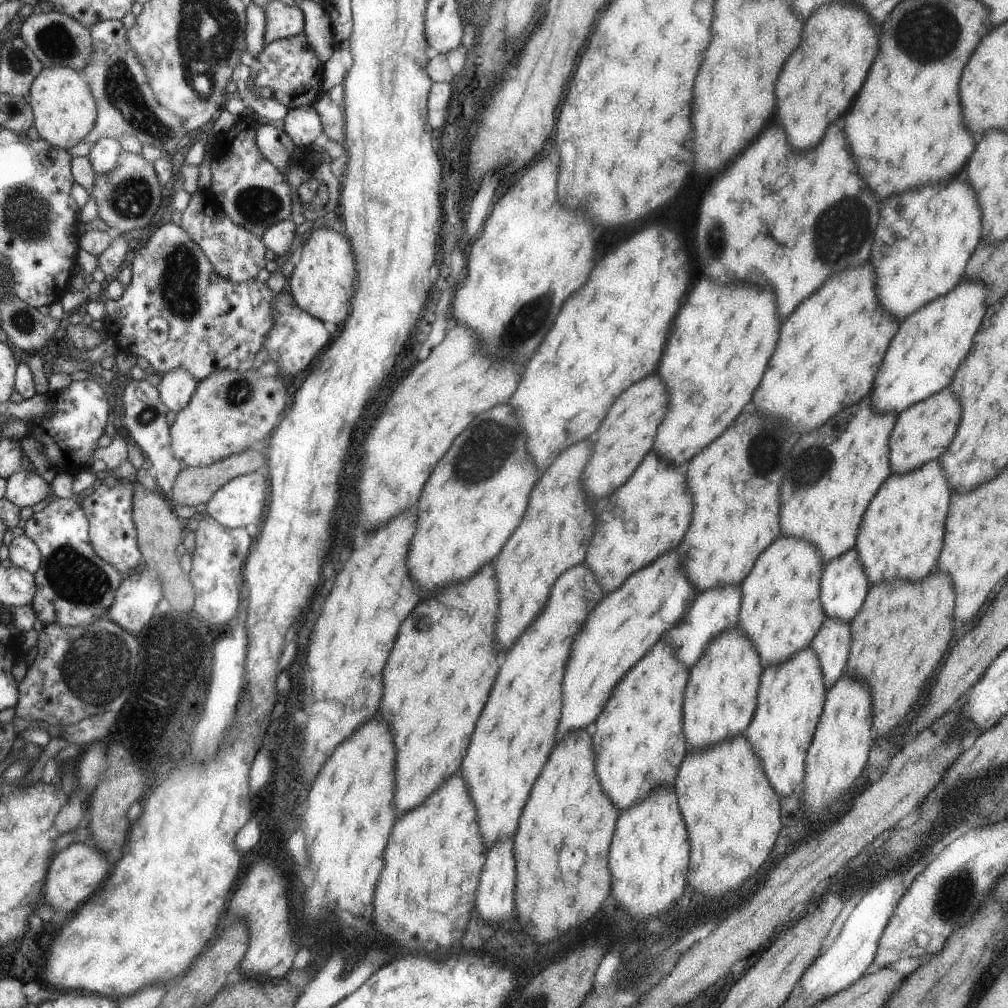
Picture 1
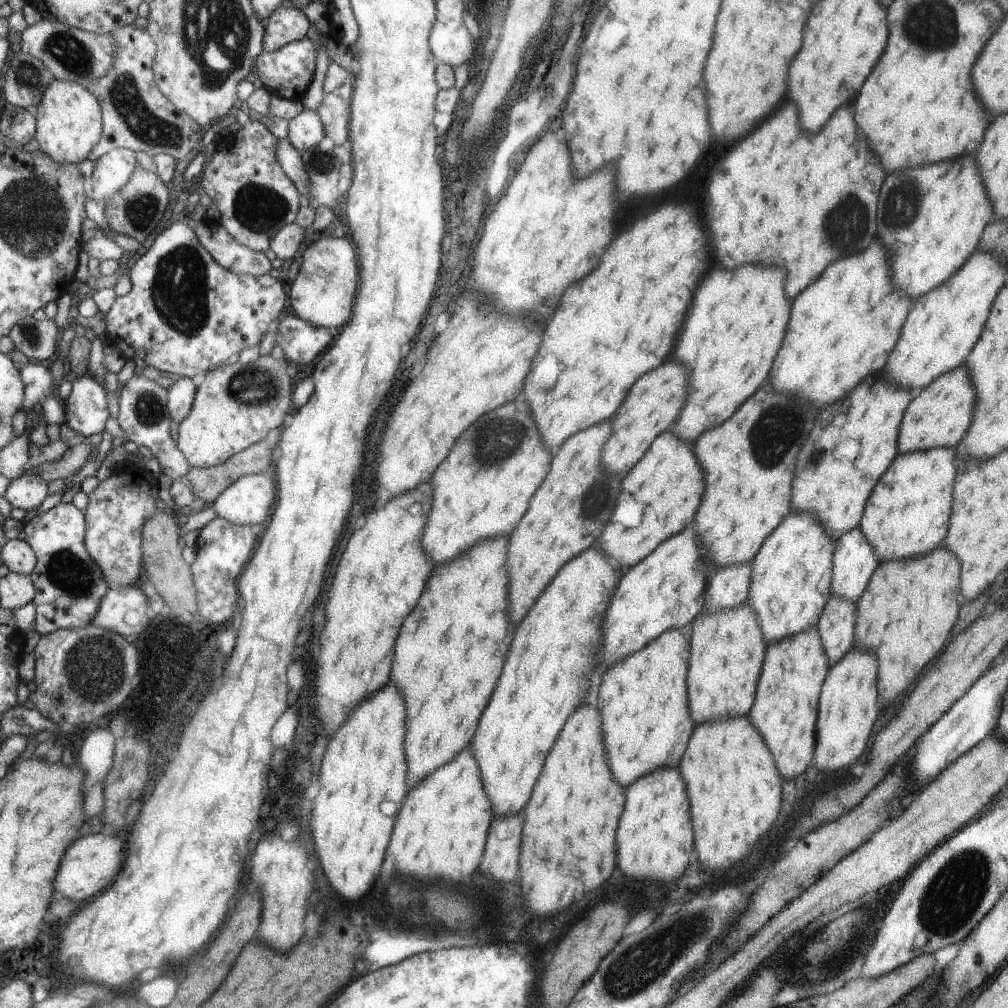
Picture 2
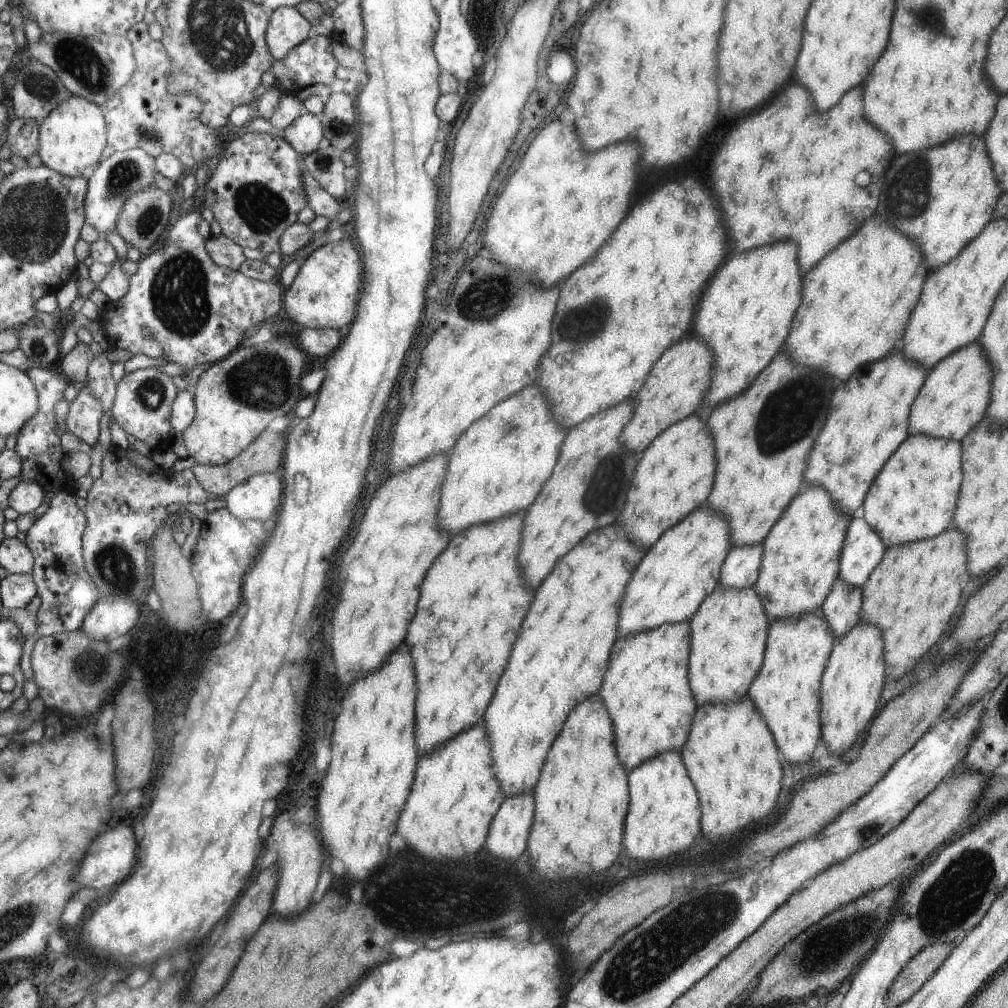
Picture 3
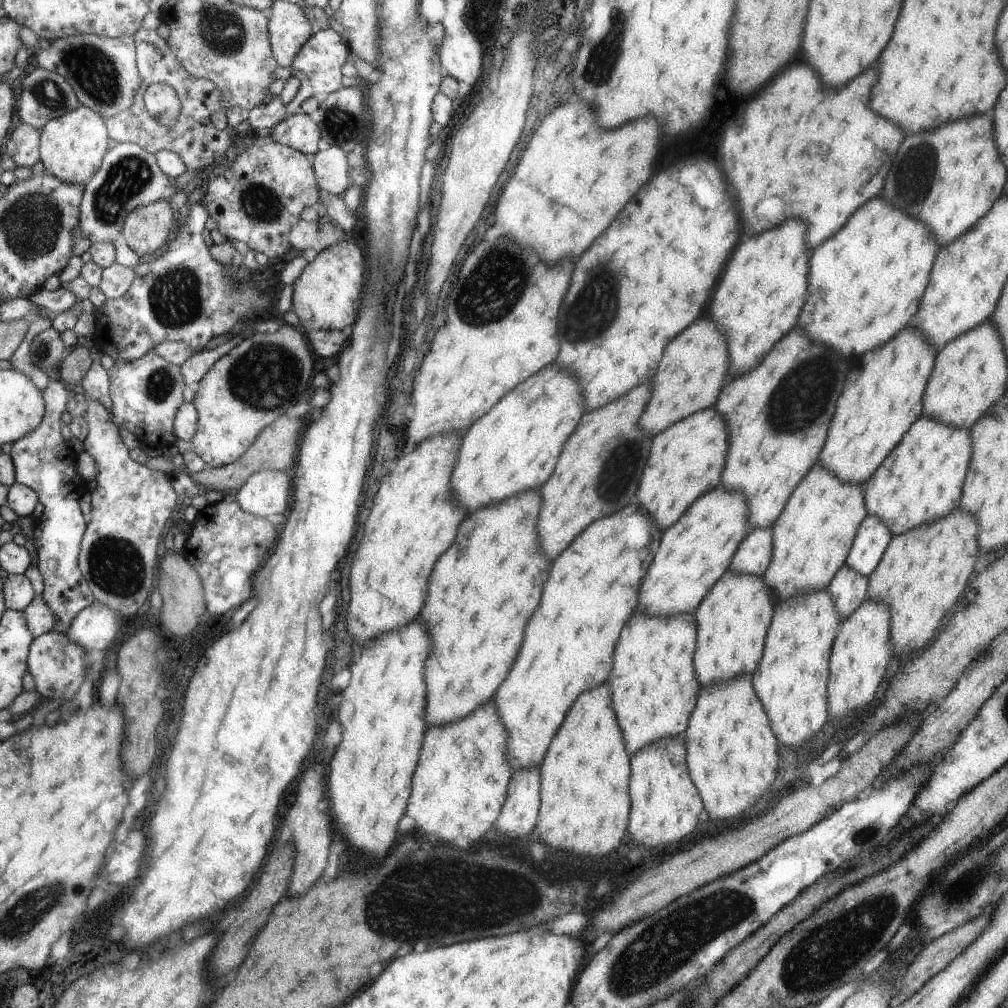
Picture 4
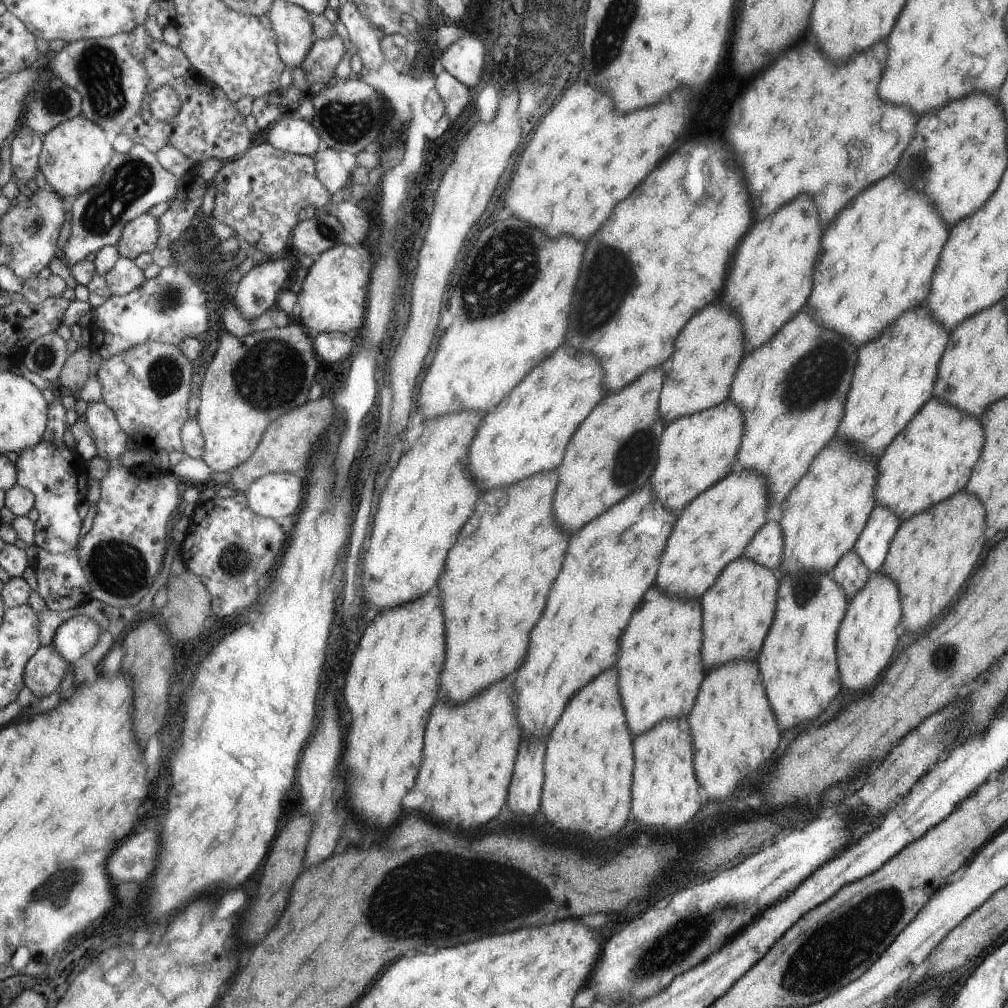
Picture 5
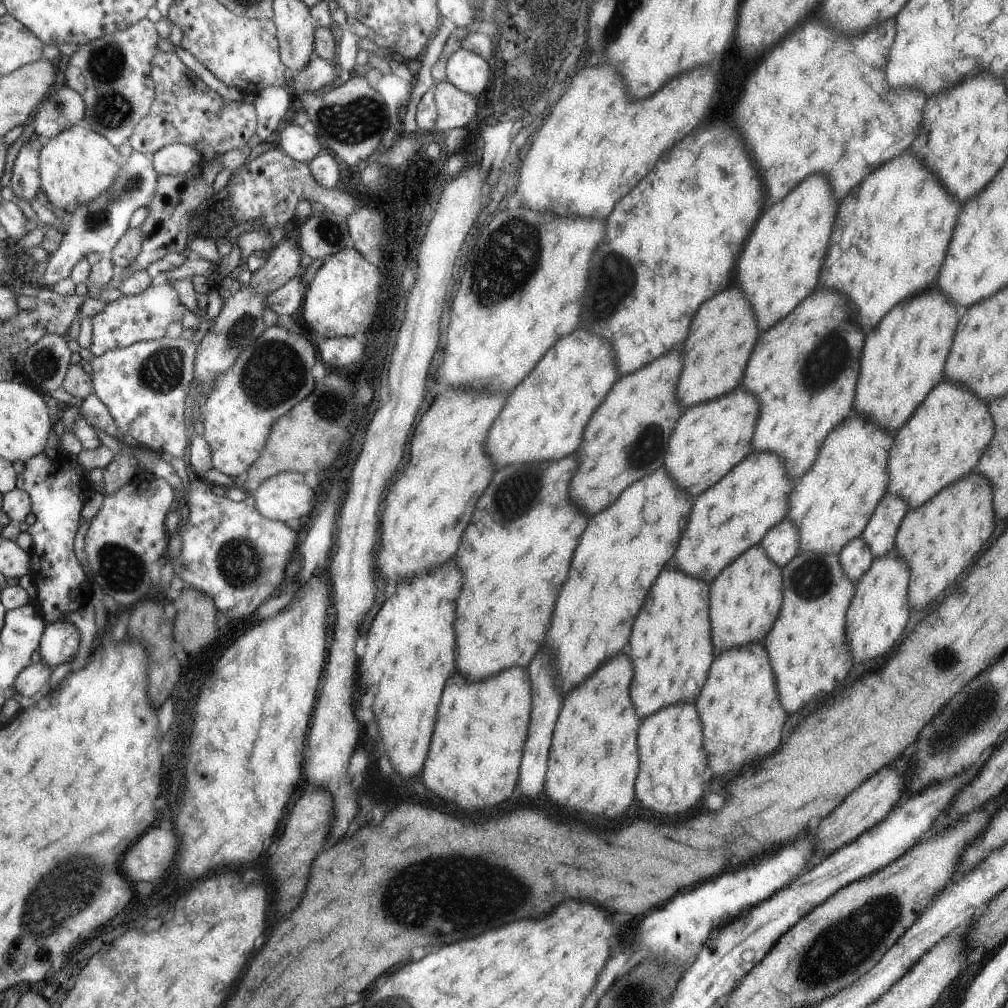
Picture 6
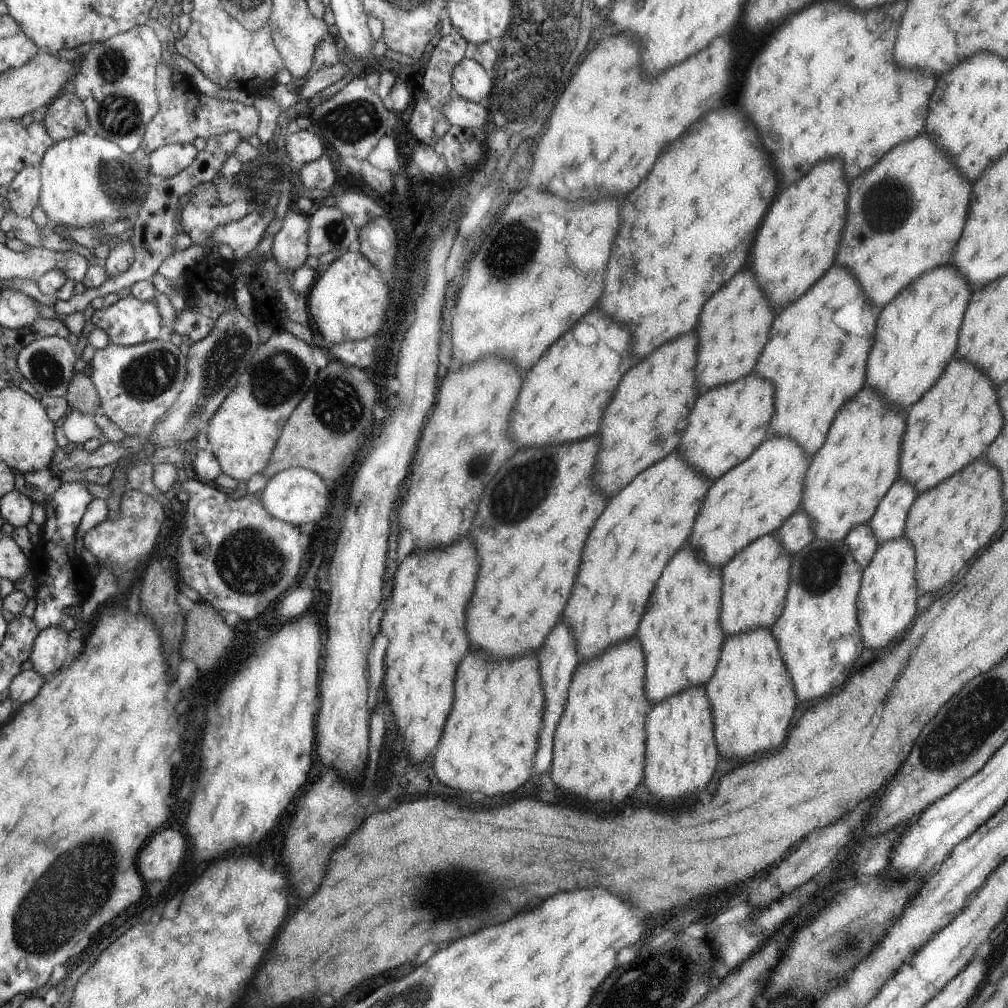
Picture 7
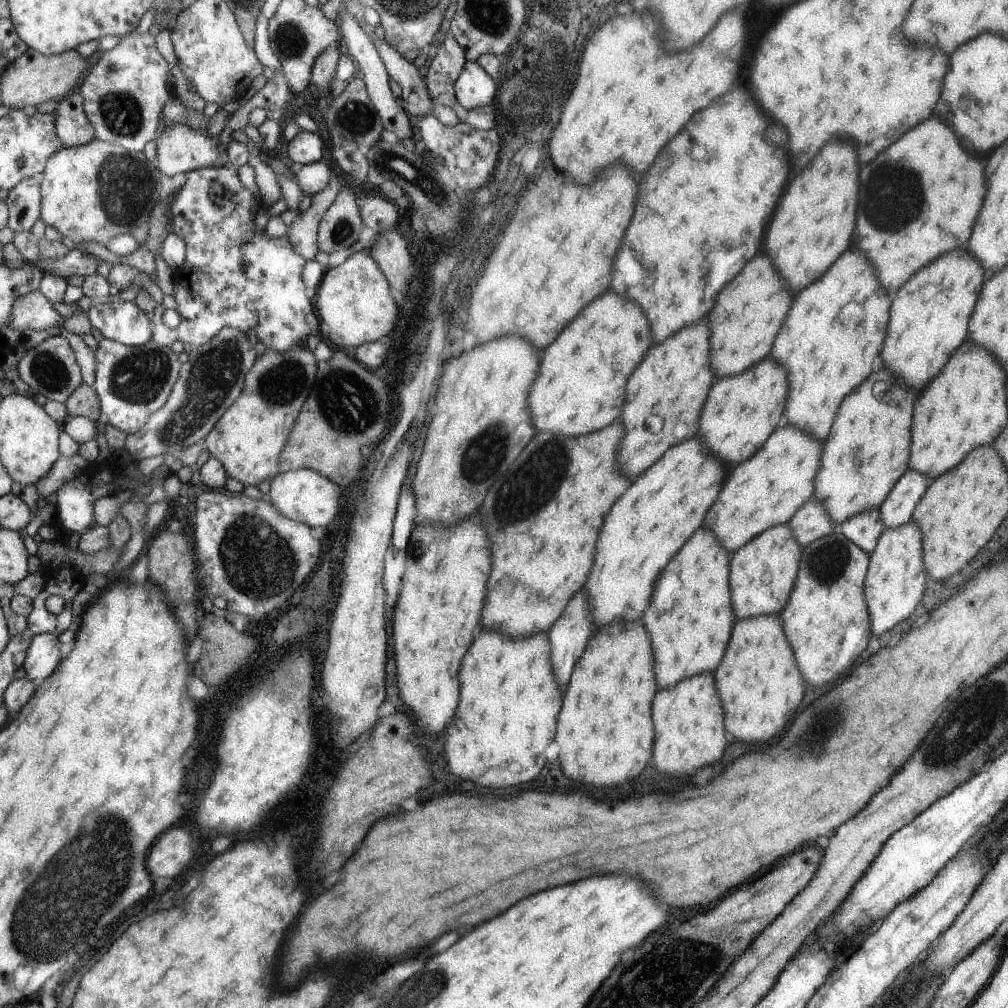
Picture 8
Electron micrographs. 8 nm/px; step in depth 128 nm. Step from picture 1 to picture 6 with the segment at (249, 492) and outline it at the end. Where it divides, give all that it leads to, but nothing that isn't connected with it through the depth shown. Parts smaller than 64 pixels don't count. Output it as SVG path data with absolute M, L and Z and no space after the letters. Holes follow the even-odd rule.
M283 471L265 480L251 493L256 509L271 520L297 520L309 514L313 504L313 490L305 486L303 476Z

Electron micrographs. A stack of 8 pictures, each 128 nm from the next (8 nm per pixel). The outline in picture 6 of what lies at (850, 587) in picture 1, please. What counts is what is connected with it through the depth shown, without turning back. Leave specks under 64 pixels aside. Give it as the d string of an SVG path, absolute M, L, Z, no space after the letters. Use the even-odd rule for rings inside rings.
M889 493L882 496L861 534L873 558L893 551L905 510L907 506L898 496Z

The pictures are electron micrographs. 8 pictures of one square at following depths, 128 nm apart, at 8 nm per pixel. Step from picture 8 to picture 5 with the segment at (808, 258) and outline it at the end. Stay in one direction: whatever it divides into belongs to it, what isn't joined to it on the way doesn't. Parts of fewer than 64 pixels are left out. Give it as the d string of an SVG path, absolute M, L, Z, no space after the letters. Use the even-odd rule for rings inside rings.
M807 194L795 196L791 204L767 216L767 220L755 222L755 228L743 236L735 260L731 260L731 272L727 272L727 288L723 288L723 300L743 316L743 334L747 334L747 346L759 346L775 334L801 307L806 306L807 296L813 290L813 262L819 256L821 226L815 204Z

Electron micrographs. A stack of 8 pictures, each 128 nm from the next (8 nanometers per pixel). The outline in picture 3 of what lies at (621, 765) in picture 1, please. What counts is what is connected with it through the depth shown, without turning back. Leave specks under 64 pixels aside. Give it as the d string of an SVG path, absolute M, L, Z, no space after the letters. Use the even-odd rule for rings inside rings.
M688 620L662 624L615 642L611 672L607 672L599 696L607 700L607 708L611 708L611 716L615 716L615 740L619 740L619 756L623 756L627 768L632 770L663 751L679 752L686 742L696 704L687 682L689 650Z

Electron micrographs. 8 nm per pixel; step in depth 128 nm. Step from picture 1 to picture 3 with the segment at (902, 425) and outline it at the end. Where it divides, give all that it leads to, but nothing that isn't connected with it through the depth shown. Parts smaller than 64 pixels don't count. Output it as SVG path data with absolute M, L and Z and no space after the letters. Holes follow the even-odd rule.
M975 340L959 347L931 367L915 398L908 420L908 434L943 436L947 440L961 440L986 414L991 400L994 370L984 350Z

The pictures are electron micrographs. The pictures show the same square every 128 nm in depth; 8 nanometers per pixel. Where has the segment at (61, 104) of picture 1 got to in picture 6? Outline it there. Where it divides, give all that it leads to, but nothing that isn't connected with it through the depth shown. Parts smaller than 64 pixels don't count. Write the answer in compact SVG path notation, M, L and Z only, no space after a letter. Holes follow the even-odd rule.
M85 124L65 129L55 138L44 141L40 152L42 190L55 208L62 208L66 218L78 207L105 195L114 186L118 172L125 164L125 156L102 134Z

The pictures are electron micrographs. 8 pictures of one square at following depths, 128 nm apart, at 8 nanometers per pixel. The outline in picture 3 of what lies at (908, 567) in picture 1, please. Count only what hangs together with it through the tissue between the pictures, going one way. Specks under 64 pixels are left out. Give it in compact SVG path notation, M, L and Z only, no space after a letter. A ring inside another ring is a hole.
M923 433L908 434L899 452L886 460L870 484L858 513L880 536L884 548L935 536L943 532L953 518L961 466L959 442L923 436Z

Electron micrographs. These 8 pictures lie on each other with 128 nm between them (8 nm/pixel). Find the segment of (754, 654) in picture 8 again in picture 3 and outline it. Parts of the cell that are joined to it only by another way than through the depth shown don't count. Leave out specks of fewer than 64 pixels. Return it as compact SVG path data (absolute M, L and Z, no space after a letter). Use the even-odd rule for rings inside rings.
M747 696L725 704L704 704L695 712L693 726L686 742L679 750L688 777L691 779L699 800L703 800L703 834L717 842L721 836L733 836L745 830L749 822L763 818L775 804L781 786L781 764L777 760L777 746L763 716Z

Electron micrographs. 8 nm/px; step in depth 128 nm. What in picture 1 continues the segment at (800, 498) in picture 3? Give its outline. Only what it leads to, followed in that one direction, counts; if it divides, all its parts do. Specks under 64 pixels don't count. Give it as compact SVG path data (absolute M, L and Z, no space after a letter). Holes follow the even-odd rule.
M780 534L773 539L761 555L755 559L749 574L740 582L741 600L737 627L751 640L764 660L764 668L779 666L787 658L803 647L807 647L825 622L824 610L820 600L823 560L820 552L803 537Z

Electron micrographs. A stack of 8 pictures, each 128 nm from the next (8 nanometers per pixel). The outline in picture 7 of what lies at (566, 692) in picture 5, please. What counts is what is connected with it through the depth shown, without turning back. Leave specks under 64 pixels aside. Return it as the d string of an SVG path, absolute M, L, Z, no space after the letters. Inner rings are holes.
M669 452L611 498L607 512L599 516L599 524L591 528L583 572L579 572L575 596L571 596L567 612L563 612L565 624L573 628L571 634L579 640L583 658L597 656L609 644L635 634L655 580L667 560L691 534L693 520L711 484L711 480L699 476L691 465L683 462L677 452Z

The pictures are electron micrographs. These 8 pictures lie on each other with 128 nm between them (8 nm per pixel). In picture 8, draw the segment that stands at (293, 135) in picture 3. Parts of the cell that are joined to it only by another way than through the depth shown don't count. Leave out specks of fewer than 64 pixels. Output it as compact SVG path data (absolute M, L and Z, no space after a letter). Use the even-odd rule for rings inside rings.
M298 132L288 141L286 149L292 165L311 164L323 156L323 142L317 132Z

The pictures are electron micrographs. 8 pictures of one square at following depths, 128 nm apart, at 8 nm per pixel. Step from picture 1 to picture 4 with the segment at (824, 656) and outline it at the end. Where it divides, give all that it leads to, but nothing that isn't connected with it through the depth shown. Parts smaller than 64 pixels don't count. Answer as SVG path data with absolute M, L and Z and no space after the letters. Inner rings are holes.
M842 566L835 572L834 579L827 584L827 592L830 592L831 600L834 600L840 620L851 616L866 599L868 576L861 576L859 572Z

